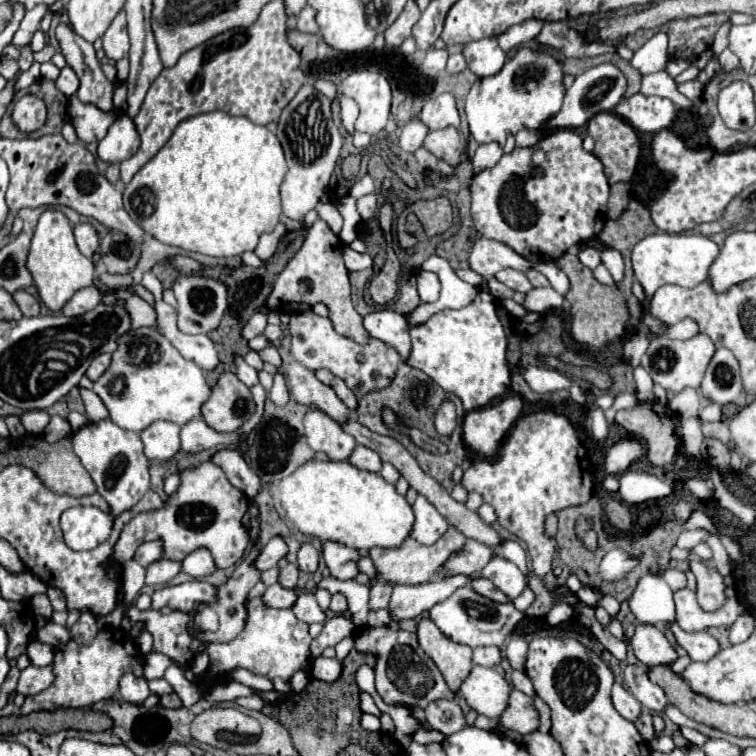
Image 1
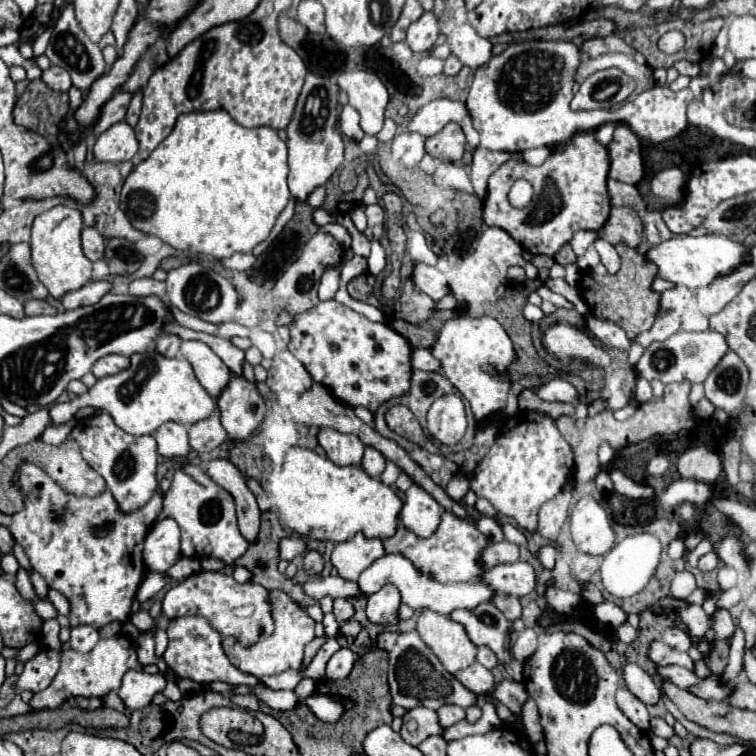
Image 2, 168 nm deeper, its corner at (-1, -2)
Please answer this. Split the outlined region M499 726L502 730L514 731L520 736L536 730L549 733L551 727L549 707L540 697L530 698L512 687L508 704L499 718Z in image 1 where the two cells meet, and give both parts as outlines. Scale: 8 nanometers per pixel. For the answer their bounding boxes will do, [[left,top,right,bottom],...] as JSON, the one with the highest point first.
[[499,687,539,736],[533,696,551,733]]

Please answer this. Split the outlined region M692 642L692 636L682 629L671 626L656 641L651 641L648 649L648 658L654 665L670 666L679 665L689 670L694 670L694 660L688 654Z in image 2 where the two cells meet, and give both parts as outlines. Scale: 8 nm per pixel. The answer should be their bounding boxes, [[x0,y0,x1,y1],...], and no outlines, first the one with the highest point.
[[660,626,695,652],[648,638,695,670]]

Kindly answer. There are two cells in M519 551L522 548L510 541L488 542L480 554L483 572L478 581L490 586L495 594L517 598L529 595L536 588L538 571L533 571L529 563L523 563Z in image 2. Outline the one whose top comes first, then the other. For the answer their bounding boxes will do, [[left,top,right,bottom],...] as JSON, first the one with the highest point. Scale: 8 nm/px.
[[479,541,522,571],[478,559,538,598]]

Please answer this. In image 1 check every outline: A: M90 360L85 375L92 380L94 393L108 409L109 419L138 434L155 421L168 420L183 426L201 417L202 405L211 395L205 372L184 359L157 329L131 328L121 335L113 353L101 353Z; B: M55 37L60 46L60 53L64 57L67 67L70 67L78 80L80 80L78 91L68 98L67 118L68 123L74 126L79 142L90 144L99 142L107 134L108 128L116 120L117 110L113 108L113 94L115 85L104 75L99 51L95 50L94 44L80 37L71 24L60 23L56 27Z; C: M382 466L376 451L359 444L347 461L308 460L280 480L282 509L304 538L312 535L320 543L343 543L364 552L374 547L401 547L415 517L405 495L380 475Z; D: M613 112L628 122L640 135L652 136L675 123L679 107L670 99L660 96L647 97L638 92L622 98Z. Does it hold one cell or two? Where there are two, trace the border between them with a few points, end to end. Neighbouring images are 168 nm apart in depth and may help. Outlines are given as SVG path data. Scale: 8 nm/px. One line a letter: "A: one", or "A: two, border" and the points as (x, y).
A: two, border (111, 353), (111, 361), (107, 368), (93, 382)
B: two, border (75, 96), (83, 102), (91, 102), (103, 110), (112, 108)
C: two, border (347, 460), (358, 468), (378, 472)
D: one

